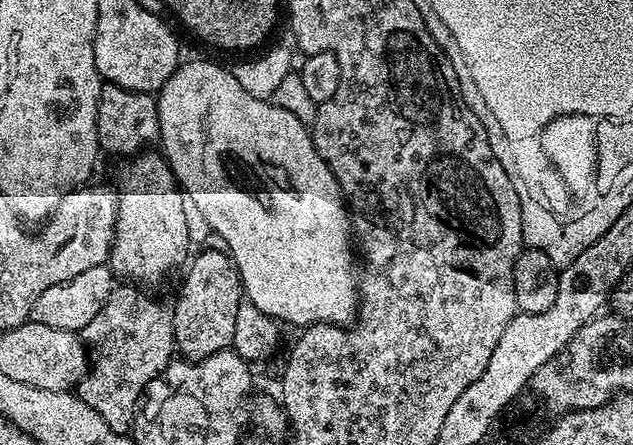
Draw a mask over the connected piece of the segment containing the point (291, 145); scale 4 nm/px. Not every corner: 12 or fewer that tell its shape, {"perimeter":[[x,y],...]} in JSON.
{"perimeter":[[213,61],[159,145],[265,317],[348,326],[355,241],[310,126]]}

